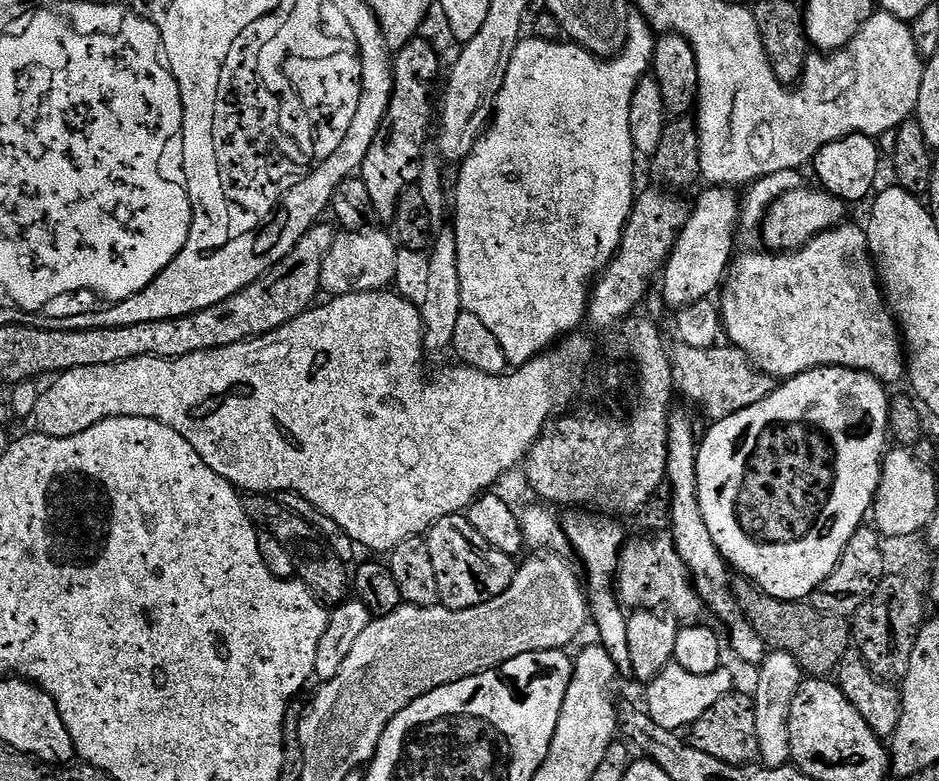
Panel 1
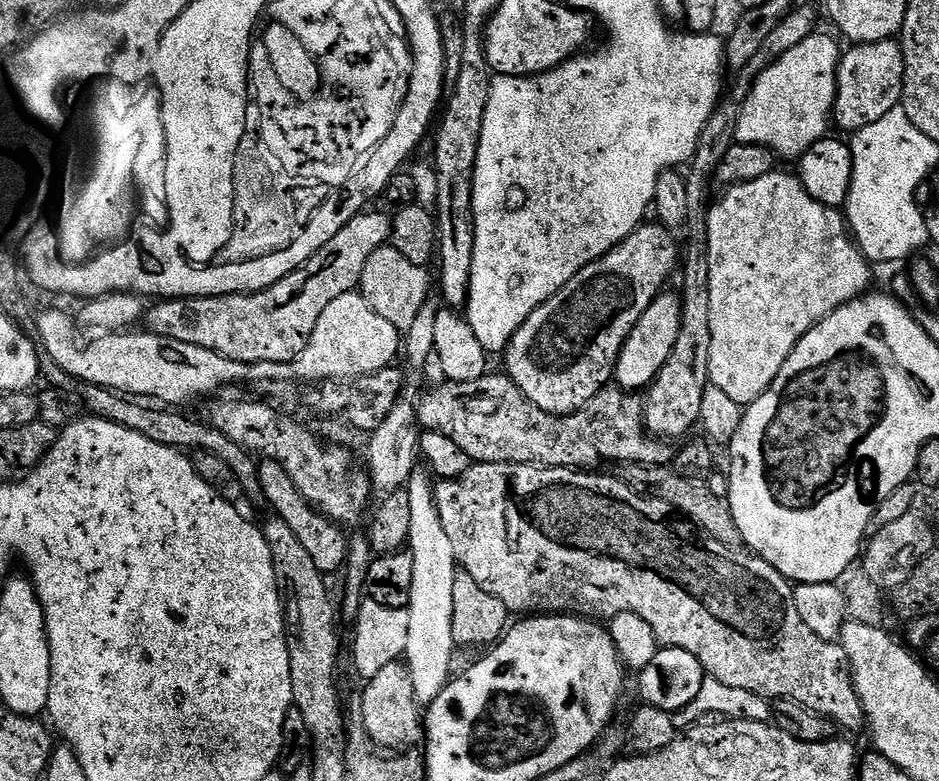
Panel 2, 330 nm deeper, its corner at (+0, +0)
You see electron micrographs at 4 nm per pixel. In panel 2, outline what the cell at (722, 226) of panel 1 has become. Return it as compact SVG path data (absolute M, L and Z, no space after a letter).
M661 291L648 309L638 318L634 330L626 338L626 342L620 351L620 357L616 363L614 380L619 387L625 390L647 389L655 380L659 371L667 365L674 344L678 340L680 327L682 326L681 297L674 291Z

